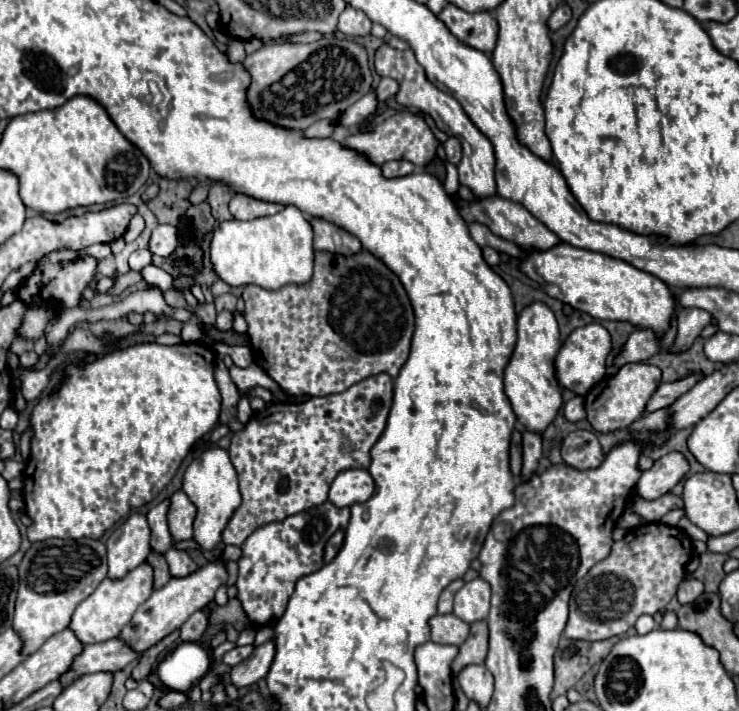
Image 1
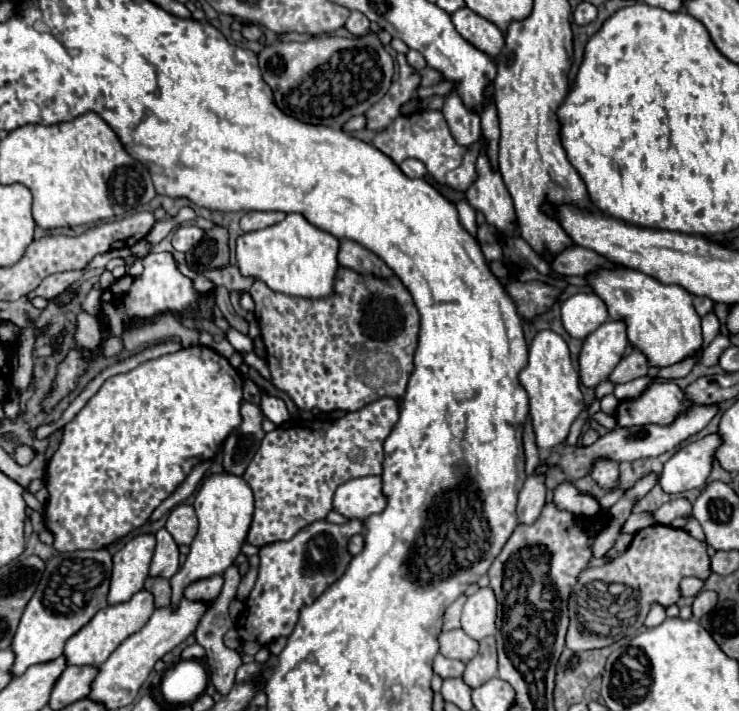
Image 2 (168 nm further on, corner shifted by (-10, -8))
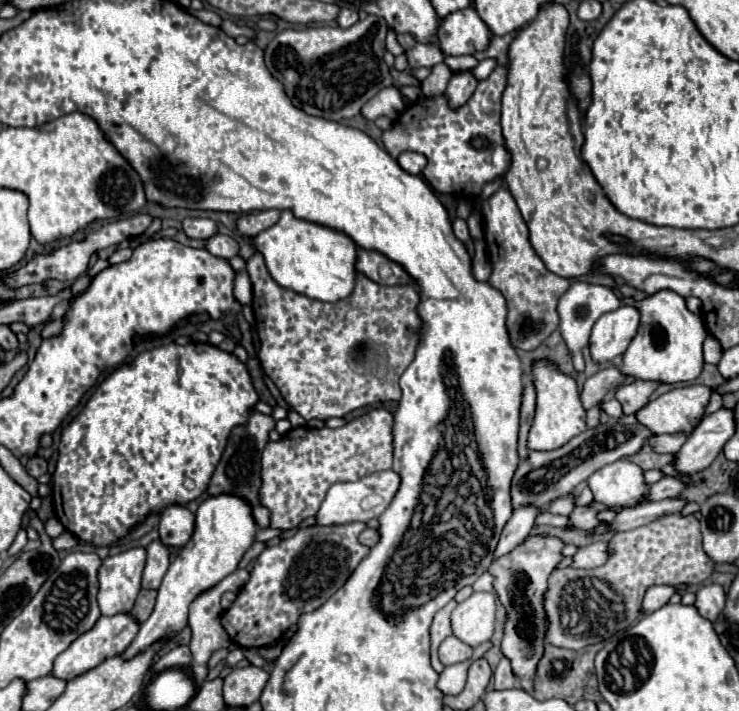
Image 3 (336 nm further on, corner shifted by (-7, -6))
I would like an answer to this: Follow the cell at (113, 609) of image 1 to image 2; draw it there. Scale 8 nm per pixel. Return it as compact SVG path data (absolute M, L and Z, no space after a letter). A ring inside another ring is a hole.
M138 591L130 601L114 605L114 607L106 607L102 611L98 611L98 615L86 625L82 627L82 631L78 631L78 635L70 637L66 647L64 647L64 657L66 657L66 665L102 665L110 653L130 635L138 633L146 621L150 619L154 611L154 599L148 591Z

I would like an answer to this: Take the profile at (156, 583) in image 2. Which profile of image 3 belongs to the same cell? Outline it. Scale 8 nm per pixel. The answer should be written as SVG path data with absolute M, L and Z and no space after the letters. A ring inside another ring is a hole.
M141 589L141 591L139 591L137 601L135 601L135 607L133 607L133 611L131 611L131 615L133 615L139 623L147 621L147 617L153 613L155 597L157 597L157 591L155 591L155 589Z

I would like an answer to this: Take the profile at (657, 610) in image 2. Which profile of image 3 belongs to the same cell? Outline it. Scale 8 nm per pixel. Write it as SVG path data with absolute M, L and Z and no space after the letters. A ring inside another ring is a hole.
M673 585L649 587L647 593L645 593L645 599L643 599L643 613L649 615L649 613L661 609L663 605L669 603L669 599L671 599L673 593L679 593L679 591L683 591L683 589L687 589L687 585L677 585L677 587L673 587Z

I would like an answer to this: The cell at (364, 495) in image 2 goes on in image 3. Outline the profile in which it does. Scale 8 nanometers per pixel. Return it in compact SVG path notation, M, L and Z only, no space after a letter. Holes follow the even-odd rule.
M395 471L371 473L353 483L335 483L331 485L327 497L323 499L323 505L317 513L317 525L343 525L343 523L369 521L373 517L379 517L395 497L397 489L399 489L399 475Z

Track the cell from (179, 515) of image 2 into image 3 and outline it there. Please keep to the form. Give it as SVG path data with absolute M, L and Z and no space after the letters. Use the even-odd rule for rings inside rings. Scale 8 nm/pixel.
M171 505L163 511L161 521L159 521L159 535L161 541L171 547L183 547L193 533L193 523L195 523L195 515L183 507L183 505Z

